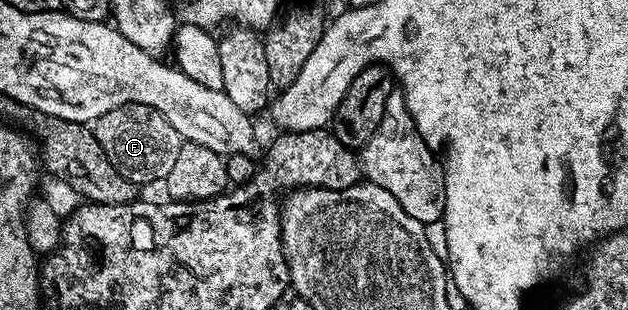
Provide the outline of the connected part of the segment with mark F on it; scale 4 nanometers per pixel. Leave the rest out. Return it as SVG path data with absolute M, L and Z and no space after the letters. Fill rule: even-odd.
M125 104L116 110L108 110L108 114L93 121L92 131L112 166L116 166L116 170L120 170L120 174L124 174L124 178L131 180L135 186L150 184L153 180L165 181L184 143L178 132L172 130L172 122L168 122L164 114L143 104Z

